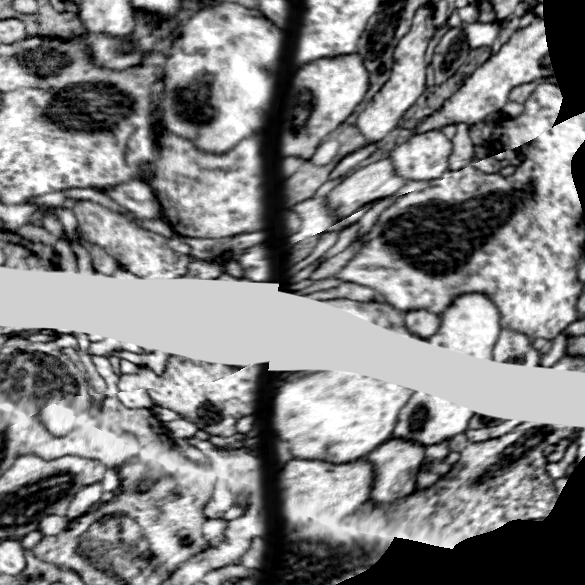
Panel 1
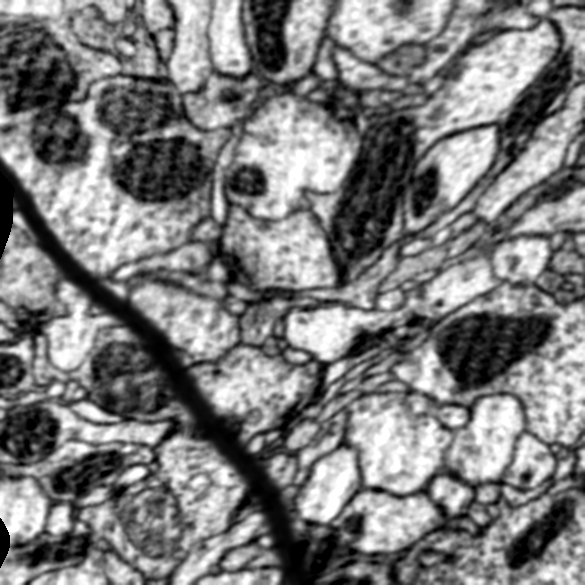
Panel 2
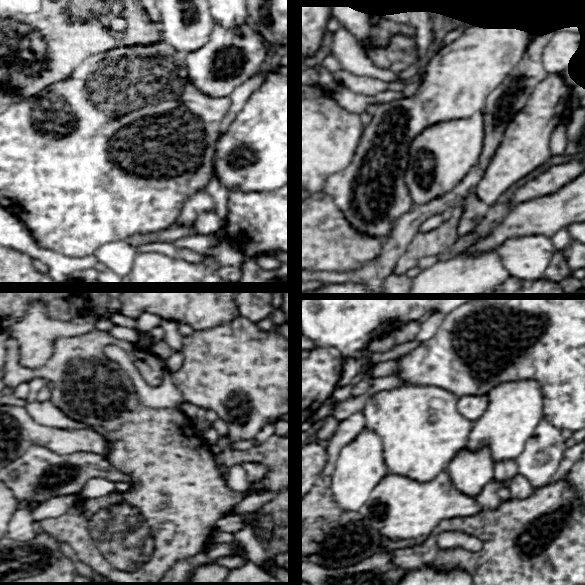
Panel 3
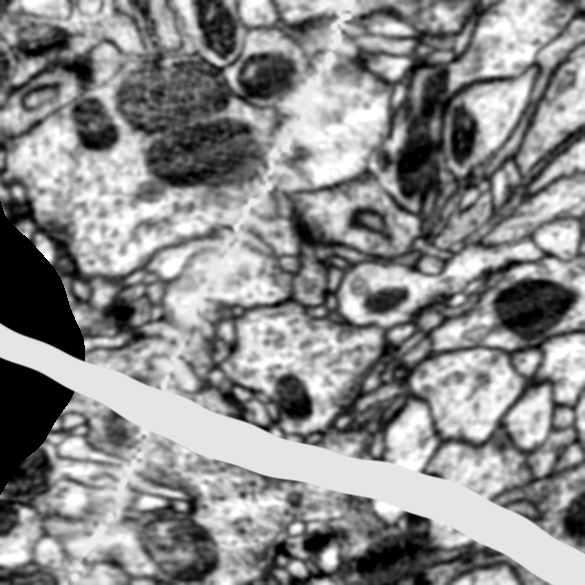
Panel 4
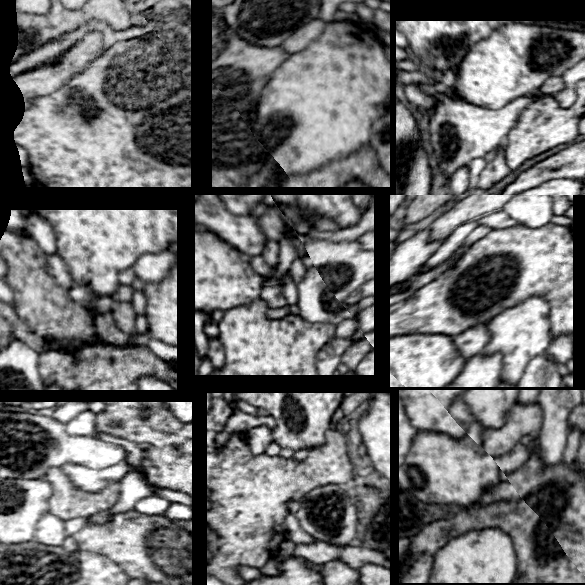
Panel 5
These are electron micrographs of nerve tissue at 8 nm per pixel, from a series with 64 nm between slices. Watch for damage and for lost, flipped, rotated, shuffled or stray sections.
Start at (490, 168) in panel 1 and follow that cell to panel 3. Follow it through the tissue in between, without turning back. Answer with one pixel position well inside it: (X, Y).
(558, 270)

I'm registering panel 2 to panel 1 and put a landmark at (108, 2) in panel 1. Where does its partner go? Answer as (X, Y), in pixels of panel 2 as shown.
(192, 71)

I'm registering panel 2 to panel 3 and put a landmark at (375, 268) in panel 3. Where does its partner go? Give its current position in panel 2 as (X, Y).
(360, 286)

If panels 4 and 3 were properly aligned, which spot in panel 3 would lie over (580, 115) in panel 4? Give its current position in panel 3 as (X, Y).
(539, 148)

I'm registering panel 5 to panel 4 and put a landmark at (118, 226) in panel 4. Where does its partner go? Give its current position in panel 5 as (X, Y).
(99, 215)

